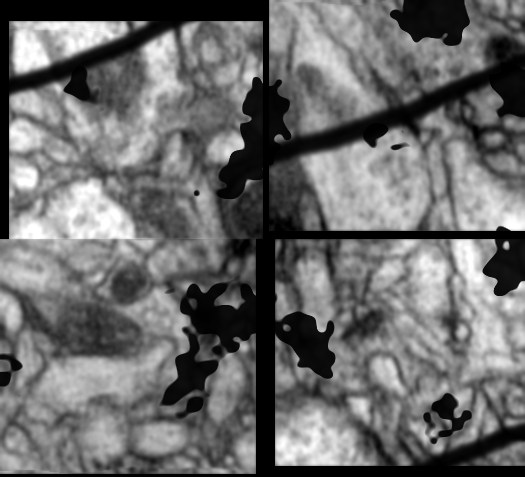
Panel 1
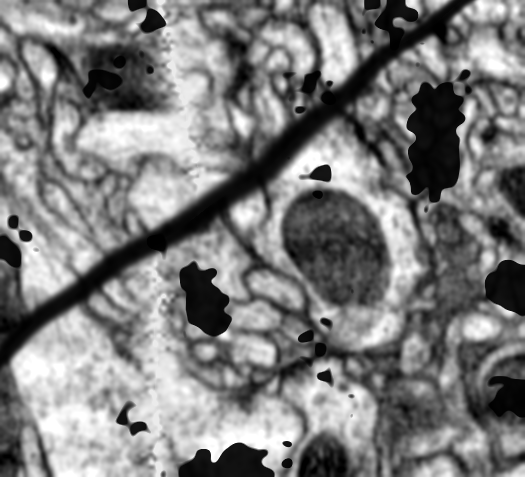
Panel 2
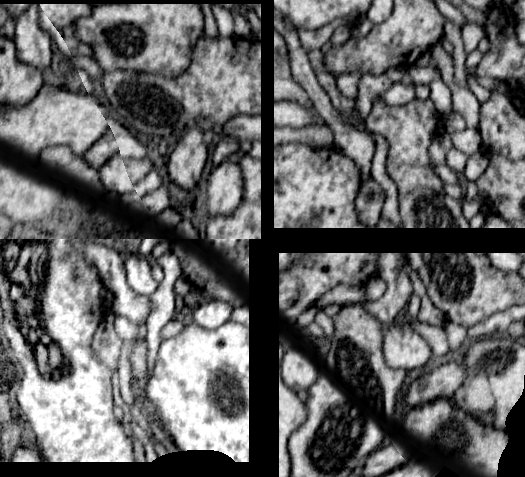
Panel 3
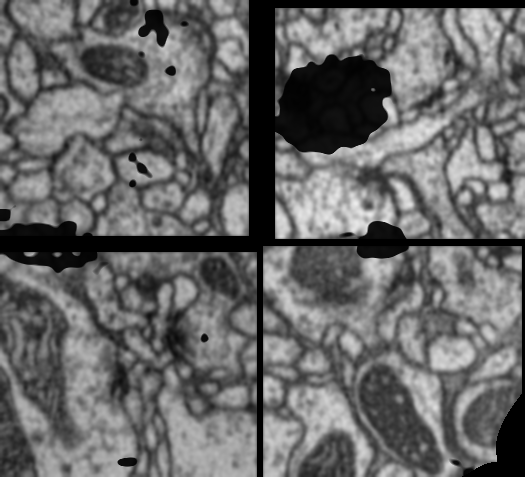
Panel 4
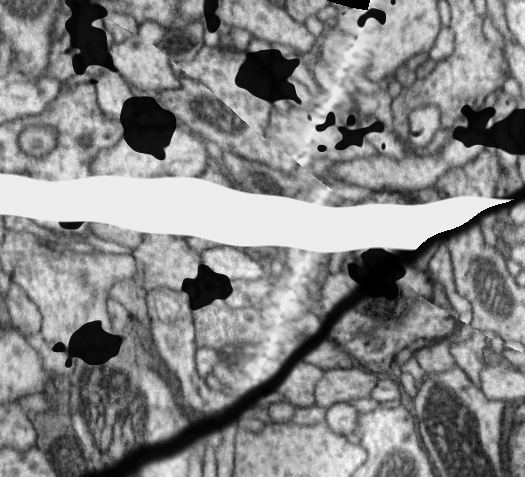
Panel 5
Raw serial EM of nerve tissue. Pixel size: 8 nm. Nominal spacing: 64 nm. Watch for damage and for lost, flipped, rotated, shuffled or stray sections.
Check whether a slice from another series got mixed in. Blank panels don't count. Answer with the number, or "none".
none

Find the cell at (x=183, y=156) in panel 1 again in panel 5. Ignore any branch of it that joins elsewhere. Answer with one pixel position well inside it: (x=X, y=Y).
(x=468, y=356)

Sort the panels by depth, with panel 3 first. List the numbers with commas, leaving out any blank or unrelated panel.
3, 5, 4, 1, 2

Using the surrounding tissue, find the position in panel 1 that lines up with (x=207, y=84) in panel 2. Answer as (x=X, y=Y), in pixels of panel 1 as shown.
(x=172, y=349)

